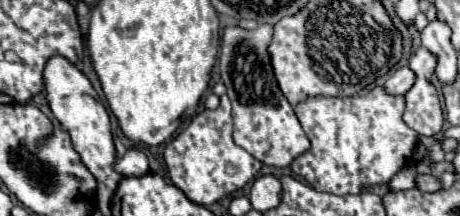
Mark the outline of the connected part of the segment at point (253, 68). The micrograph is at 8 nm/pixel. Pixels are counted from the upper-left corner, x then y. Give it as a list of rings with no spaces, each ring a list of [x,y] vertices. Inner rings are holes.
[[[238,26],[226,28],[224,36],[222,36],[222,48],[220,48],[220,76],[226,84],[226,94],[232,100],[232,116],[234,116],[234,142],[244,148],[246,152],[250,152],[256,160],[260,160],[262,164],[266,162],[268,166],[276,166],[276,168],[286,168],[290,166],[298,156],[302,156],[304,152],[310,150],[310,140],[306,138],[294,108],[288,104],[288,100],[284,98],[284,94],[280,94],[280,88],[276,86],[274,74],[272,74],[272,66],[270,66],[270,58],[268,58],[268,42],[272,38],[272,26],[258,26],[256,30],[242,30]]]

